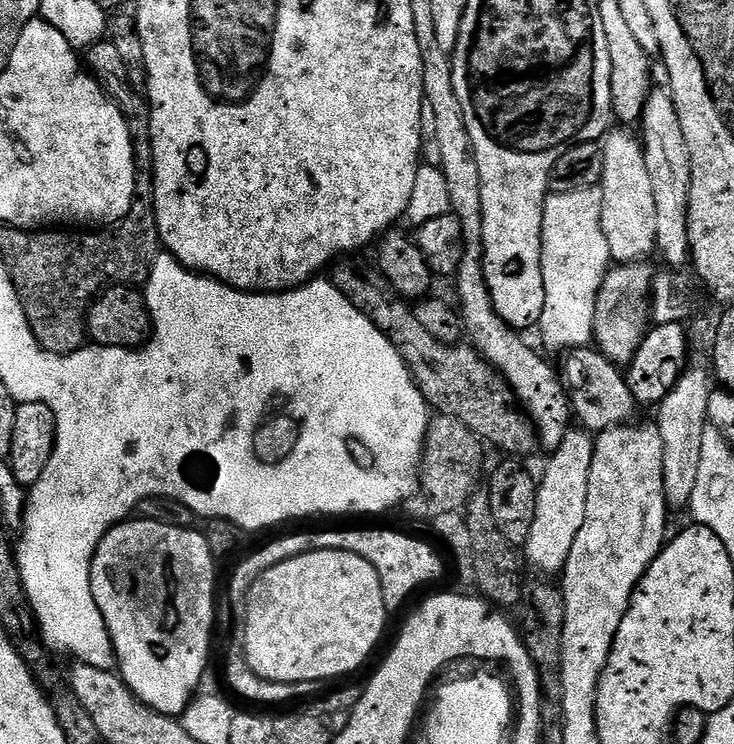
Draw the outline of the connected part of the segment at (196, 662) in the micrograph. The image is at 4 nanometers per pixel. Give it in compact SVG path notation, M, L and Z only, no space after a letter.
M129 518L123 524L116 524L100 539L100 544L95 548L96 553L92 559L90 570L90 586L94 594L94 602L98 602L98 610L102 610L102 618L106 622L106 630L112 639L116 651L116 668L124 685L130 689L137 700L161 712L164 716L173 718L183 717L184 711L197 695L196 687L208 668L208 651L212 648L212 623L216 620L216 564L217 557L212 555L210 546L206 542L203 531L195 527L179 528L178 526L162 526L162 522L145 520L143 518Z

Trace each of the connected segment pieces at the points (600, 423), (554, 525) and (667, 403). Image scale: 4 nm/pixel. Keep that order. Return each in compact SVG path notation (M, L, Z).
M585 346L569 351L562 368L562 383L577 421L589 433L599 434L633 423L637 419L638 405L631 393L625 373L617 365L609 362L595 347Z
M569 429L566 437L553 452L544 474L537 483L533 529L524 545L525 561L548 574L563 571L570 549L586 518L589 494L590 466L593 465L593 437L583 429Z
M692 364L684 369L675 386L658 405L660 413L654 417L654 423L662 438L662 478L669 509L687 509L694 494L701 466L703 436L710 428L708 403L713 390L709 369L707 372L702 365Z

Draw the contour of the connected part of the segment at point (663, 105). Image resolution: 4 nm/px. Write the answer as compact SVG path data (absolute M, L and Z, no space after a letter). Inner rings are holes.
M653 87L644 102L644 114L638 121L639 127L644 127L638 132L639 139L644 145L646 170L650 174L650 190L654 190L654 211L658 218L658 234L656 247L659 255L664 255L664 260L674 267L680 268L689 263L692 255L690 248L690 234L688 233L688 207L690 206L690 150L686 146L686 138L682 134L682 126L678 122L678 110L672 101L671 91L663 87Z

